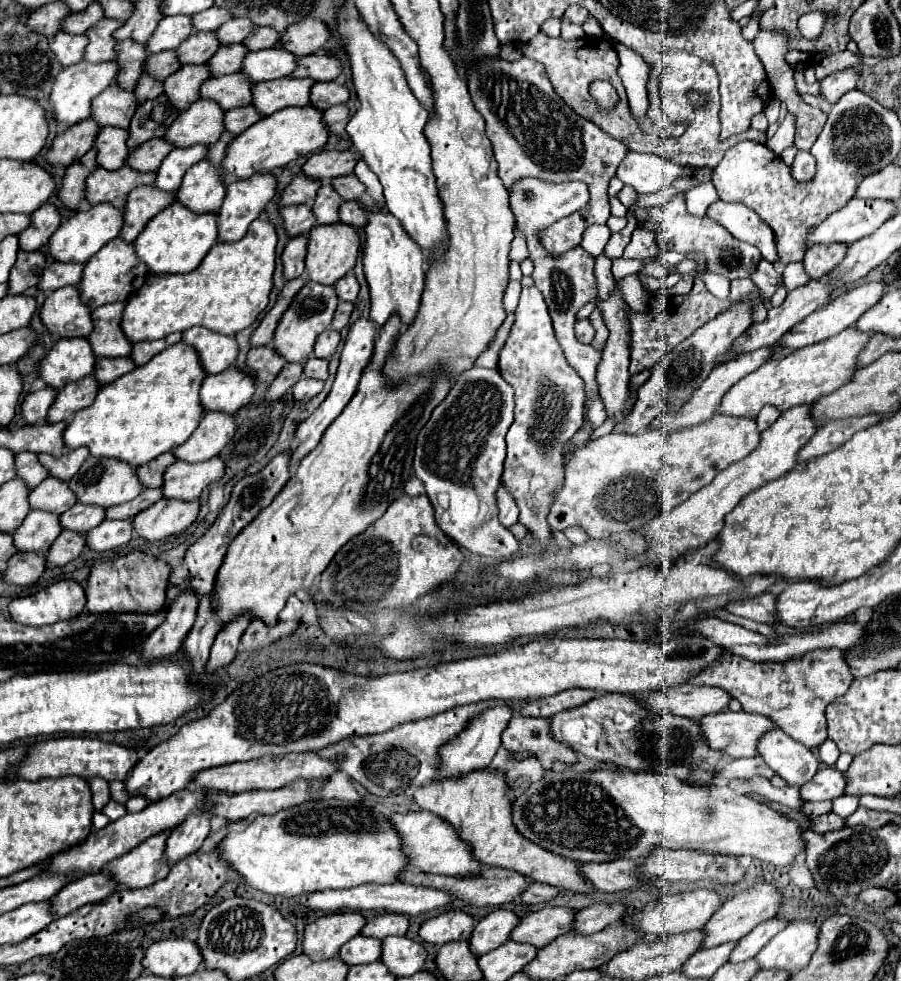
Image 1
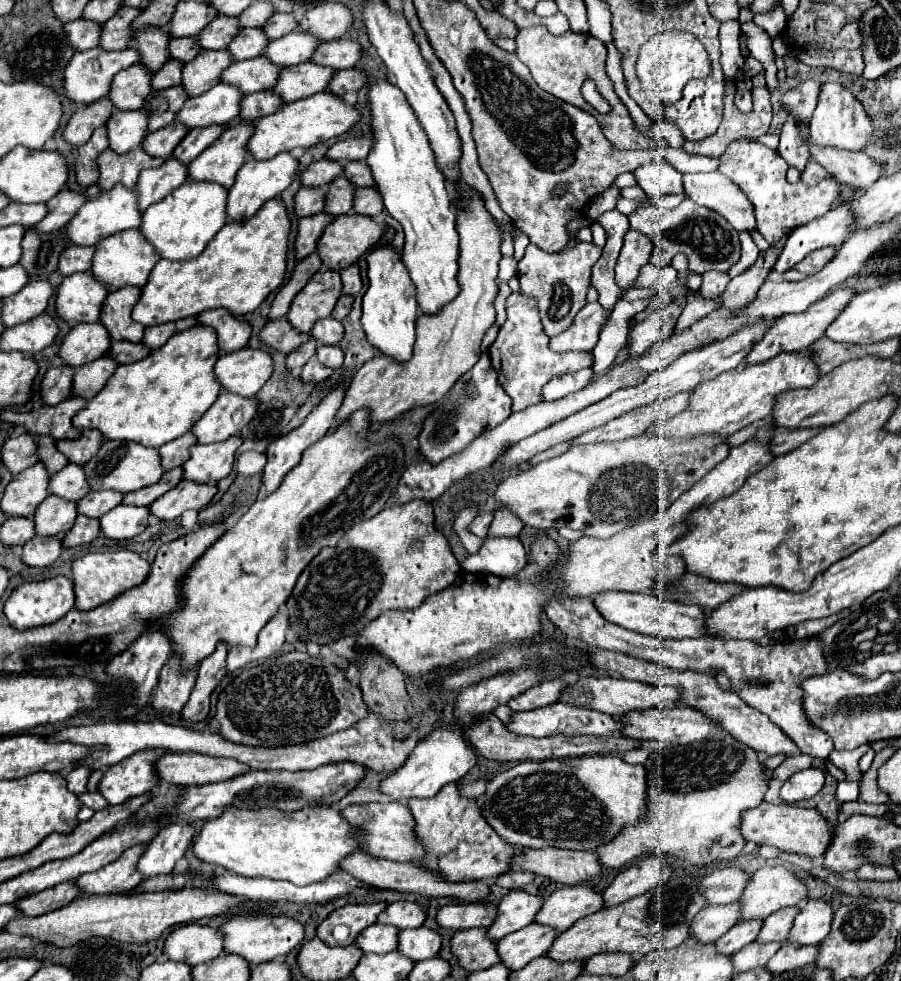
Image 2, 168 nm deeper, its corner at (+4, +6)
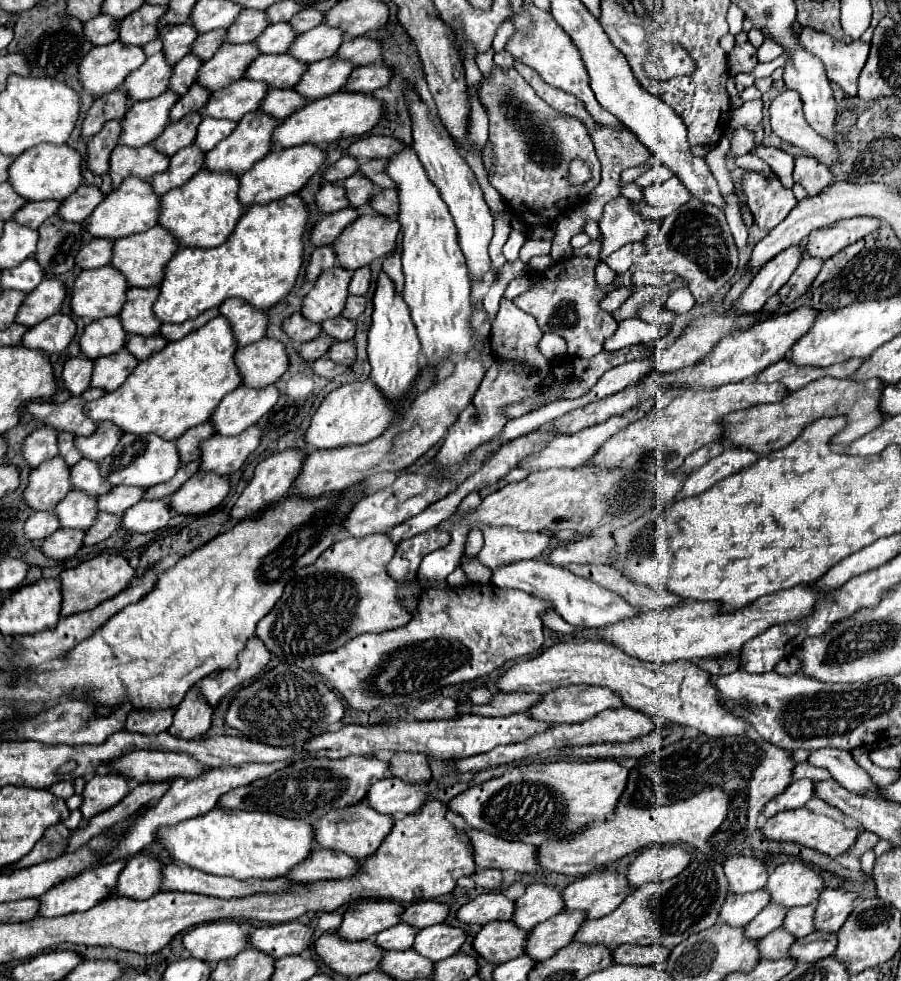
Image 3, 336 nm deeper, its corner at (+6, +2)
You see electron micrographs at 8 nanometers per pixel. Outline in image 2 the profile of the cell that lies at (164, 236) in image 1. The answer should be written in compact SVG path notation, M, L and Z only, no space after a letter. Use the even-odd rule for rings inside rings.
M185 181L163 201L153 203L141 219L141 233L153 245L161 259L187 261L201 255L215 233L227 223L225 215L227 191L217 183L193 183Z

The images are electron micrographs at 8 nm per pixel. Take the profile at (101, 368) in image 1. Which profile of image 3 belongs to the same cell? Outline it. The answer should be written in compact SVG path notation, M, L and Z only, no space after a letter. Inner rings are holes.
M131 335L127 341L127 349L139 359L147 359L155 353L159 353L167 345L167 339L163 335L151 335L151 337L141 337L141 335Z

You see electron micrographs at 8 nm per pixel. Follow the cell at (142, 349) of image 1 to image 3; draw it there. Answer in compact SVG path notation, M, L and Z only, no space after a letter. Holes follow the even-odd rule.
M211 309L211 311L205 311L203 315L199 315L197 319L191 319L191 321L185 321L185 323L163 323L159 333L161 333L163 337L167 337L169 341L175 341L175 339L181 339L181 337L185 337L187 333L203 327L207 321L211 321L211 319L217 317L217 315L219 315L217 309Z

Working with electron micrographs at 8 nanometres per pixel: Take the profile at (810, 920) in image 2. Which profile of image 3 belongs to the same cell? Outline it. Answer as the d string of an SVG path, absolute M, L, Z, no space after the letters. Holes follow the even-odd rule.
M827 887L819 901L817 901L817 913L815 913L815 927L817 931L839 931L841 925L851 915L855 901L859 899L853 891L843 891L841 887L831 889Z

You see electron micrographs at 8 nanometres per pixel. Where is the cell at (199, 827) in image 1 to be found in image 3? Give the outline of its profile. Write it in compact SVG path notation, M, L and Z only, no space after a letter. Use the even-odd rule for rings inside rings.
M135 855L121 869L113 895L137 901L151 897L159 889L159 861L147 855Z

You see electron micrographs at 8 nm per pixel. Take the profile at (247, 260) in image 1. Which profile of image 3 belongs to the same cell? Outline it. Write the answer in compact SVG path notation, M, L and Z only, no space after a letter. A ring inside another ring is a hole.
M293 193L267 205L251 205L239 219L229 239L215 249L181 249L167 265L159 299L153 305L163 323L183 323L203 311L219 307L229 297L243 297L267 311L285 299L299 277L309 209Z

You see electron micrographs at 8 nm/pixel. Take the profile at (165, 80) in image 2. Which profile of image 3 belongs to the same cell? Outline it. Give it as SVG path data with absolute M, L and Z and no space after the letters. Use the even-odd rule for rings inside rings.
M187 55L183 57L175 67L173 67L173 75L171 75L171 89L175 89L177 95L185 95L189 91L189 87L197 81L197 73L201 67L201 59L197 55Z

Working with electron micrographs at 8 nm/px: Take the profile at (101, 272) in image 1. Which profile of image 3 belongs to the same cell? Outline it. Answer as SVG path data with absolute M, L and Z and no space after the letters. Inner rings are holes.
M155 225L153 229L143 231L139 235L129 235L129 237L117 239L115 247L113 247L111 265L117 267L127 277L131 287L153 287L163 281L165 267L179 249L181 247L177 245L175 237L167 229L163 229L161 225Z

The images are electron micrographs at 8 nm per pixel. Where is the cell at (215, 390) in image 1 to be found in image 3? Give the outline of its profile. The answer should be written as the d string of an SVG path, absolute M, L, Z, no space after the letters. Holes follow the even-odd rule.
M269 337L241 347L235 361L243 377L243 385L251 385L255 389L279 381L289 367L287 347L281 341Z

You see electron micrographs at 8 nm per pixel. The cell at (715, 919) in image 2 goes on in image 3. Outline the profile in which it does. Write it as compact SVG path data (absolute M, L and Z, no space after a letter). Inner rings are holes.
M767 889L743 893L743 895L731 895L723 905L723 913L719 913L719 921L743 927L749 921L753 921L769 901L771 895Z

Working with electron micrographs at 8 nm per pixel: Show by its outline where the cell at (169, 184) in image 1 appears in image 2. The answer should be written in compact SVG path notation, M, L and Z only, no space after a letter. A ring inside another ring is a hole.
M211 125L209 129L191 129L183 141L173 149L171 157L175 157L177 161L181 161L183 165L187 165L189 161L193 161L203 149L207 149L219 135L223 133L221 125Z

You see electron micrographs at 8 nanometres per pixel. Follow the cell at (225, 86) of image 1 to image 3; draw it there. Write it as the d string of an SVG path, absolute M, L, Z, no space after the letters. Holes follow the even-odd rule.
M291 53L259 55L245 71L245 77L255 81L267 81L269 87L283 89L283 87L295 87L305 71L307 63L295 59Z

